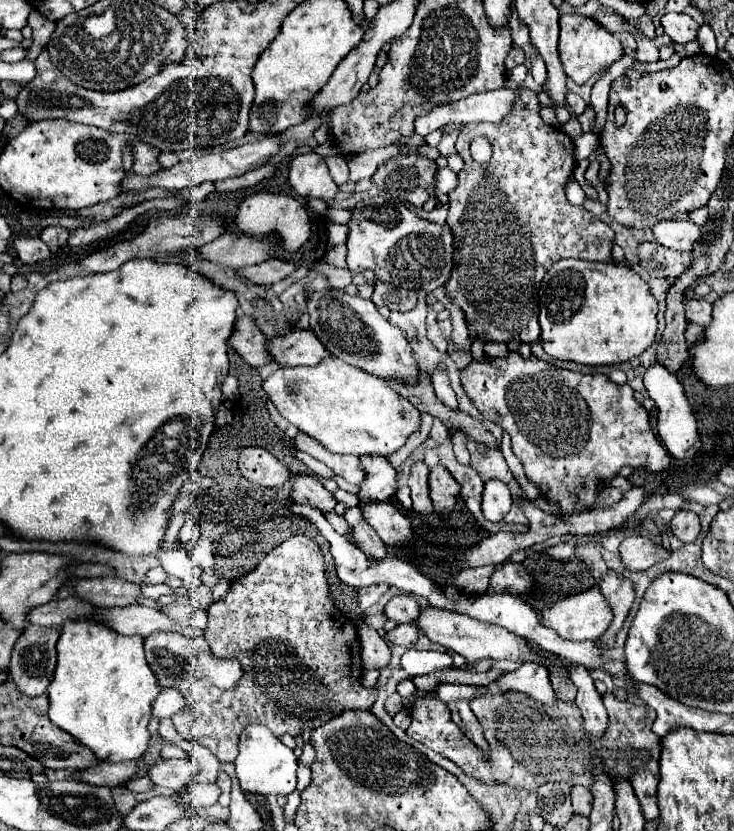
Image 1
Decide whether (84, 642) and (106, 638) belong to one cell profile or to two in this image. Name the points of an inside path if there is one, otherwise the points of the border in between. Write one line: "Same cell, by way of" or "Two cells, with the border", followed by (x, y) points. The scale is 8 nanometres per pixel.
Same cell, by way of (95, 641)

